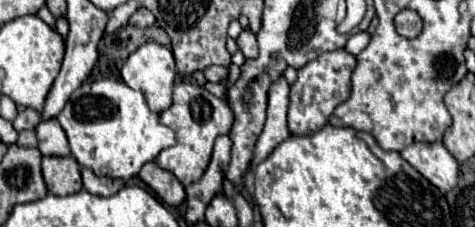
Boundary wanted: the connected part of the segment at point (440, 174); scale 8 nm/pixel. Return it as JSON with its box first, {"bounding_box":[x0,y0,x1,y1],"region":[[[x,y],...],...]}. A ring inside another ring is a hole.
{"bounding_box":[401,143,459,193],"region":[[[413,143],[401,151],[401,157],[443,193],[457,185],[459,163],[443,143]]]}

